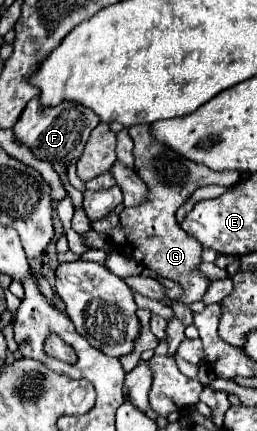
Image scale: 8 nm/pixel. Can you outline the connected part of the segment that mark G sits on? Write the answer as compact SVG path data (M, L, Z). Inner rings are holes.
M132 125L130 137L134 139L134 151L132 151L134 153L134 171L140 179L144 179L148 187L148 197L146 197L146 203L122 209L120 223L108 231L108 237L112 239L114 247L120 249L118 235L120 231L124 231L126 245L132 249L130 251L132 257L138 263L142 263L146 269L178 283L182 287L182 295L176 301L184 305L192 305L194 301L202 299L210 281L198 271L202 263L202 247L188 233L180 231L180 227L176 225L176 209L184 205L198 187L236 185L240 179L238 171L212 171L206 165L200 165L200 163L194 163L190 159L176 155L174 149L166 147L164 143L158 143L150 135L150 125Z

